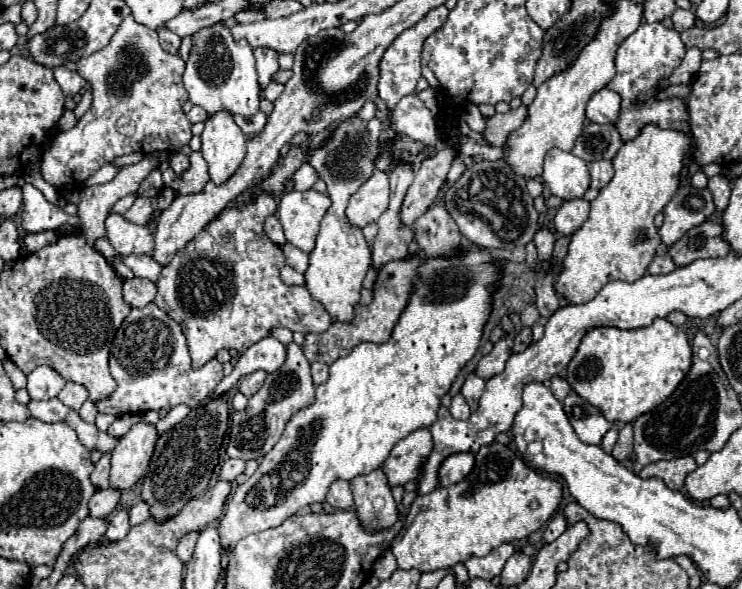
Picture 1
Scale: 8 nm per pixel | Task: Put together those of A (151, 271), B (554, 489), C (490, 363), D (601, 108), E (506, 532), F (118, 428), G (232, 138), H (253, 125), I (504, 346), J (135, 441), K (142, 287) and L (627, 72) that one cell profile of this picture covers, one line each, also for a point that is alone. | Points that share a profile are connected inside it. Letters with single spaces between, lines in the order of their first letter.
A
B E
C I
D
F
G
H
J
K
L

